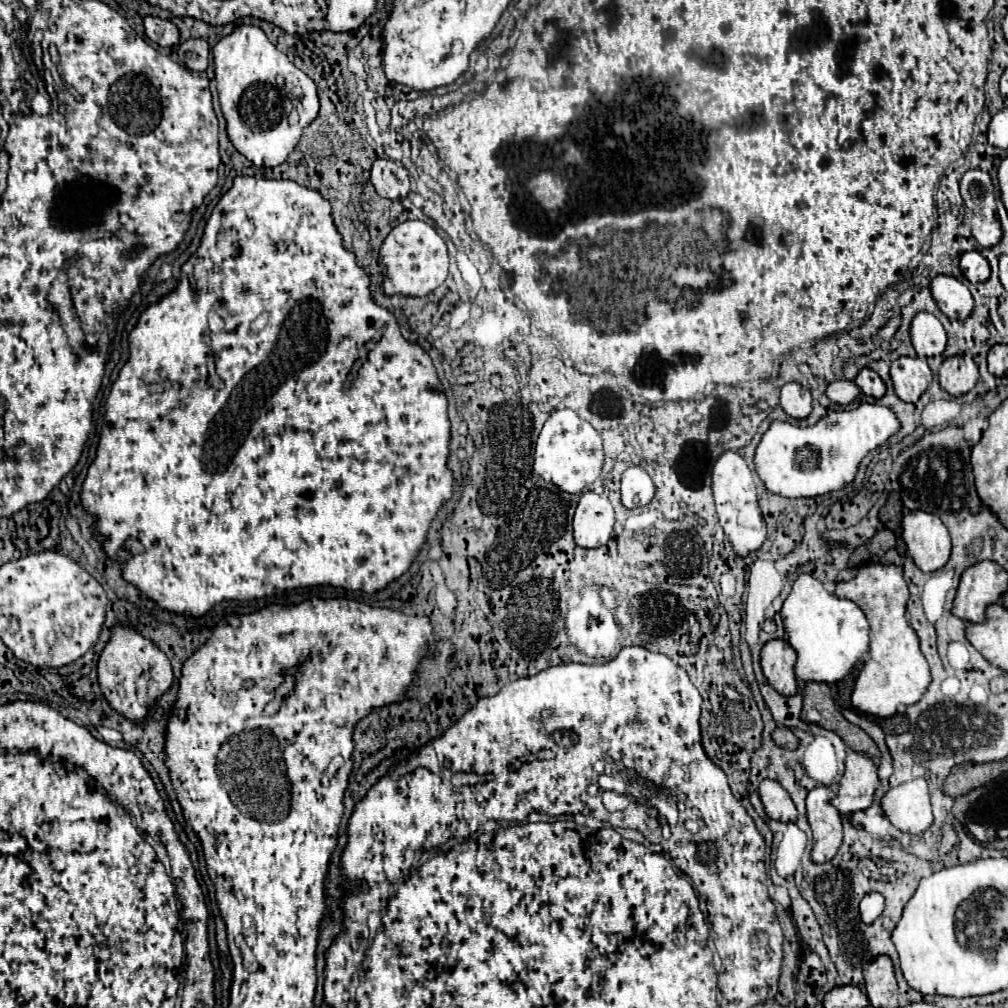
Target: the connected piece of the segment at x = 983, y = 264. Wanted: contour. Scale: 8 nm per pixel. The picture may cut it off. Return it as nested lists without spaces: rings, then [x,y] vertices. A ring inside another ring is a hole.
[[[971,250],[961,256],[961,272],[969,282],[975,284],[975,282],[985,282],[991,270],[989,262],[977,250]]]

